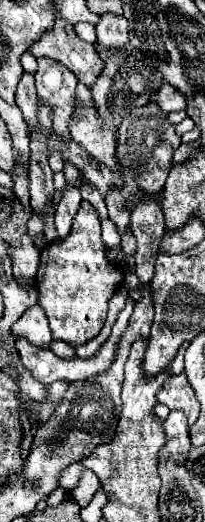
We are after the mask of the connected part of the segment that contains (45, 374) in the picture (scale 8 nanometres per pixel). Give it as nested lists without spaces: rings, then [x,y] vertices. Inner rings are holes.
[[[128,301],[128,305],[118,313],[118,319],[116,319],[116,323],[114,323],[114,327],[112,327],[112,333],[110,333],[110,337],[104,341],[102,349],[98,349],[98,353],[92,355],[92,357],[88,357],[88,359],[80,359],[80,357],[62,359],[62,357],[54,355],[48,347],[36,347],[36,345],[28,343],[26,339],[18,339],[18,341],[16,341],[16,347],[18,347],[18,353],[20,353],[20,361],[22,361],[22,365],[32,373],[34,379],[38,379],[38,381],[42,381],[42,383],[46,383],[46,385],[50,385],[50,383],[54,383],[54,381],[80,381],[82,377],[92,377],[92,375],[96,375],[96,373],[102,373],[102,371],[110,369],[110,361],[114,361],[114,349],[116,349],[116,345],[118,345],[118,337],[122,337],[122,329],[126,329],[128,319],[130,319],[130,315],[132,315],[132,309],[134,309],[134,303]]]

